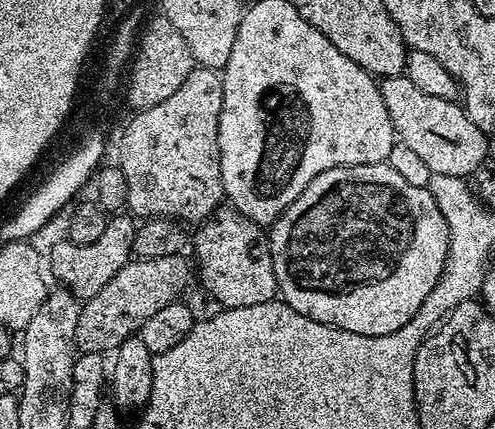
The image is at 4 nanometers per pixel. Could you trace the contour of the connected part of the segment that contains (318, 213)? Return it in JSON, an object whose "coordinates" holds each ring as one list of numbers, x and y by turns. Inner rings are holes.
{"coordinates":[[387,162,323,170,281,211,267,235,283,303,315,322,364,336,395,334,411,322,439,282,449,249,447,222,428,188,411,186]]}

